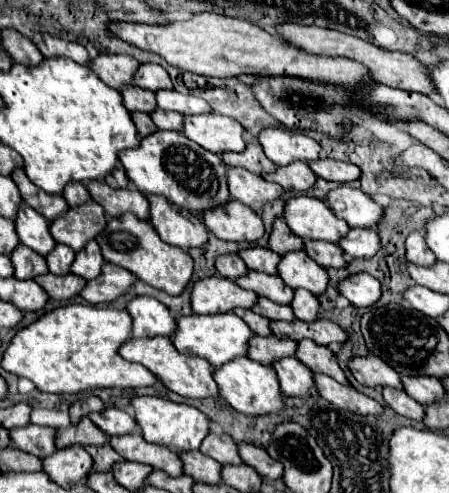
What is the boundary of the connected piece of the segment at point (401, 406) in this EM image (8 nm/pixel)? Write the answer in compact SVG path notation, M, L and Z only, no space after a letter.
M384 387L382 389L382 397L384 397L386 405L392 407L398 415L404 415L404 417L408 417L412 421L422 421L424 407L420 403L416 403L412 397L408 397L402 389Z

